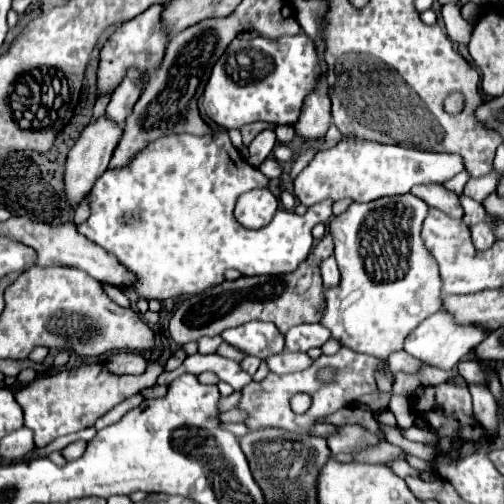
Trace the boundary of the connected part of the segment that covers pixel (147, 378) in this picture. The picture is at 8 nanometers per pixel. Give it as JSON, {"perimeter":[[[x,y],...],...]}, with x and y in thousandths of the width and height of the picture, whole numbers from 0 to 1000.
{"perimeter":[[[183,718],[151,734],[119,734],[103,746],[71,750],[67,758],[32,778],[32,794],[48,813],[48,841],[60,853],[67,853],[71,889],[87,889],[115,865],[187,845],[187,837],[218,810],[226,810],[254,786],[266,786],[278,774],[306,766],[321,738],[325,738],[321,722],[298,718],[282,742],[226,746],[210,734],[202,718]]]}

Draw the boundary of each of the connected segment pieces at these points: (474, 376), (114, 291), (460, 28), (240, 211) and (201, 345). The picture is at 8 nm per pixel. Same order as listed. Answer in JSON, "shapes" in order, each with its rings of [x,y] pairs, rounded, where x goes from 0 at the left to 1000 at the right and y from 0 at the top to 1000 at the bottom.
{"shapes":[[[[921,714],[909,722],[909,742],[929,754],[929,762],[956,762],[956,766],[968,766],[968,742],[964,734],[956,730],[952,718],[944,714]]],[[[202,563],[202,571],[210,575],[210,583],[214,583],[230,603],[238,603],[242,611],[258,611],[258,591],[254,591],[242,575],[234,575],[234,571],[226,571],[226,567],[210,567],[210,563]]],[[[885,8],[877,16],[877,36],[881,36],[881,52],[885,52],[893,79],[929,91],[937,52],[913,32],[913,8]]],[[[532,373],[496,377],[472,393],[464,429],[476,444],[484,444],[484,452],[508,456],[536,444],[548,413],[552,413],[552,393],[540,389]]],[[[437,667],[397,671],[397,675],[393,675],[393,698],[401,698],[401,702],[425,702],[440,679],[444,679],[444,675],[440,675]]]]}

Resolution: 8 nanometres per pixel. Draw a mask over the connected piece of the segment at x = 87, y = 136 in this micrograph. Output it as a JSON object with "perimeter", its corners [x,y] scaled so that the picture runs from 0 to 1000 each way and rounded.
{"perimeter":[[[206,230],[194,234],[190,242],[179,242],[167,262],[159,266],[159,274],[151,278],[151,286],[143,290],[143,298],[135,302],[135,317],[127,329],[127,389],[135,397],[139,409],[155,409],[183,377],[187,361],[202,349],[202,341],[214,333],[214,321],[222,313],[222,302],[238,278],[242,266],[242,250],[210,238]]]}

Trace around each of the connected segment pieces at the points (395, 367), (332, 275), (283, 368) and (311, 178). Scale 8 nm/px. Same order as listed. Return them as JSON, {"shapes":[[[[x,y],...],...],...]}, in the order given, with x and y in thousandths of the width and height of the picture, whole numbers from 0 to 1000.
{"shapes":[[[[782,698],[782,706],[774,706],[770,714],[770,730],[778,742],[790,742],[790,738],[806,738],[806,742],[825,742],[833,738],[841,726],[841,718],[833,718],[829,710],[813,706],[810,698]]],[[[663,508],[647,512],[647,516],[635,524],[635,536],[639,536],[639,552],[643,552],[643,567],[647,567],[647,571],[671,567],[671,560],[675,560],[675,540],[671,540],[671,528],[667,528]]],[[[556,698],[544,706],[528,710],[528,722],[536,730],[536,738],[544,742],[575,742],[575,738],[595,738],[603,730],[619,726],[619,710],[611,702],[583,702],[583,698]]],[[[675,278],[663,294],[631,302],[583,353],[583,389],[603,409],[619,409],[643,393],[738,401],[758,389],[810,385],[821,365],[881,365],[917,337],[921,317],[909,306],[865,306],[798,290],[742,286],[730,278]]]]}

